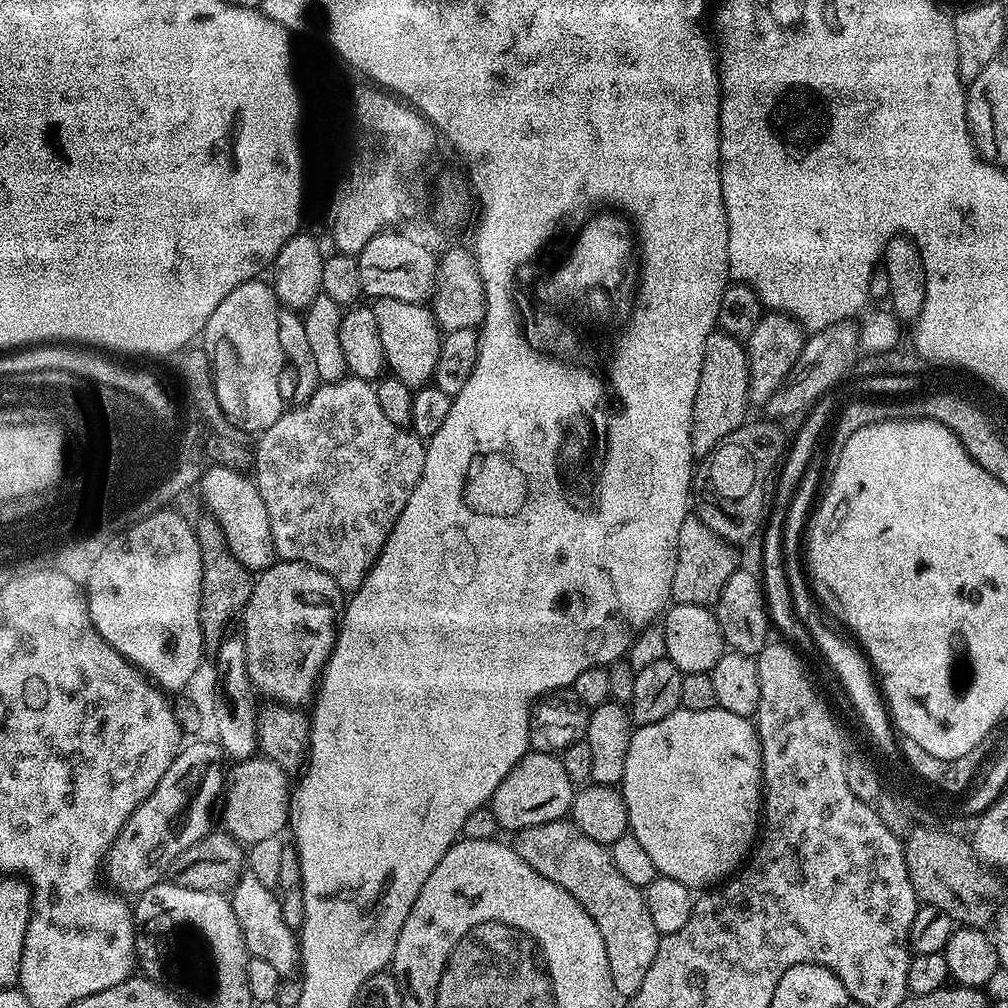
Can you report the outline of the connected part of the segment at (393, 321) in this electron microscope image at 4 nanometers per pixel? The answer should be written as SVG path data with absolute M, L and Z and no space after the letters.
M379 298L371 305L374 314L374 322L378 322L378 338L382 338L382 350L384 351L384 363L387 371L397 376L410 389L423 388L431 381L434 374L434 366L438 364L438 350L442 333L436 325L436 319L431 307L427 303L402 302L398 298Z

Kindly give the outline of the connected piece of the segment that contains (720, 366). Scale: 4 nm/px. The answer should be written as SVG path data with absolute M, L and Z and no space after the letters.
M717 330L706 338L706 350L702 362L702 378L698 382L698 394L694 398L692 415L692 451L697 457L707 457L717 446L745 423L744 416L750 409L750 370L748 349L737 337Z

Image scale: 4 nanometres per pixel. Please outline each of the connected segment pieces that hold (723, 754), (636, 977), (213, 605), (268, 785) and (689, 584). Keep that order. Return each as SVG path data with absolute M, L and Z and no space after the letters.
M679 707L675 712L666 714L666 718L639 725L633 731L630 738L630 750L626 750L626 774L622 785L622 795L628 811L628 823L634 826L634 835L638 838L638 842L642 842L646 854L650 854L656 869L666 870L666 875L674 878L674 882L682 882L682 886L693 890L704 890L717 882L727 881L741 867L739 864L743 860L745 863L746 857L753 851L758 840L758 825L762 820L763 783L760 737L756 735L756 725L749 717L730 714L730 710L722 710L718 707L710 710L686 710Z
M565 818L546 822L542 826L530 826L515 833L514 847L516 853L542 878L550 878L566 894L574 897L590 914L602 942L606 946L606 958L610 962L610 978L616 987L617 997L627 998L638 994L646 974L650 971L650 962L658 954L658 942L662 933L650 922L650 910L646 910L646 898L643 891L626 882L614 866L611 851L605 845L586 838L577 824Z
M211 514L195 521L196 537L202 554L202 598L200 599L200 621L204 634L203 647L208 650L219 648L229 633L228 623L241 615L242 609L252 593L253 573L248 571L230 550L222 526Z
M259 754L250 760L235 761L227 769L226 783L222 793L222 807L218 812L219 819L220 816L224 819L223 831L244 846L262 842L262 838L280 836L285 831L288 822L289 799L289 773L284 772L274 762L264 759Z
M689 514L682 522L682 530L678 530L678 554L676 569L672 583L672 600L677 604L693 604L703 608L715 606L722 594L722 586L726 586L726 578L738 571L736 564L737 549L718 538L714 530L710 530L695 515Z

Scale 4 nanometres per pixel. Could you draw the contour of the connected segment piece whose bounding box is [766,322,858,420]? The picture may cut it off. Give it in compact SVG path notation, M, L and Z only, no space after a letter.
M848 322L824 327L821 331L811 333L804 341L804 349L798 362L794 362L780 389L768 399L766 411L784 420L787 416L796 416L801 411L800 416L805 410L811 409L813 404L823 397L820 395L840 381L846 372L848 374L851 371L858 354L857 342L857 329Z

